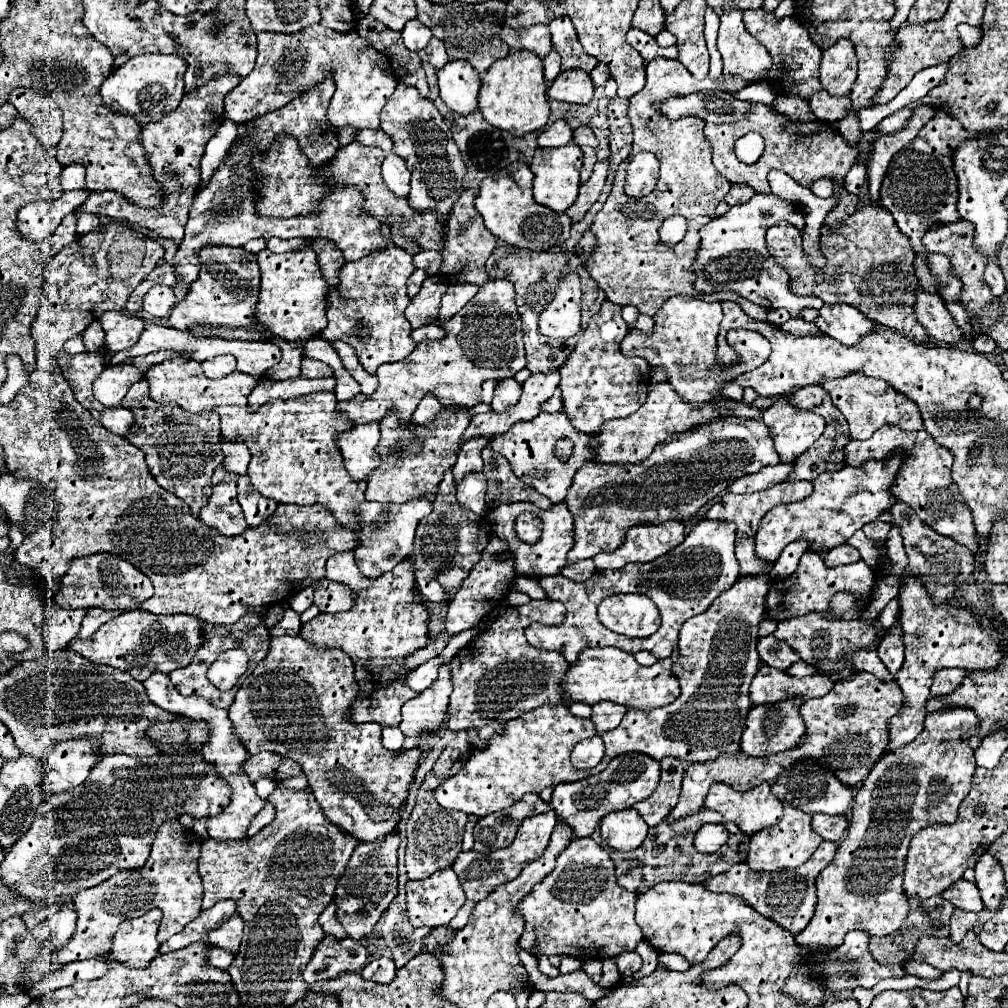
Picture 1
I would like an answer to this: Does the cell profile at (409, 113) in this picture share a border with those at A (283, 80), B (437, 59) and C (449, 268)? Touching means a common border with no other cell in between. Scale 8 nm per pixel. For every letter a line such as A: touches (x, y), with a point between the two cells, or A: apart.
A: touches (384, 104)
B: apart
C: touches (453, 204)

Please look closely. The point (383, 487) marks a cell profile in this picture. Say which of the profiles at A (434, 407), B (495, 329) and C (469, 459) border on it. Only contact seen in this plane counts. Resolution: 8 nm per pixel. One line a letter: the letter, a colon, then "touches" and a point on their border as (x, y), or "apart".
A: touches (430, 421)
B: touches (397, 413)
C: touches (457, 454)

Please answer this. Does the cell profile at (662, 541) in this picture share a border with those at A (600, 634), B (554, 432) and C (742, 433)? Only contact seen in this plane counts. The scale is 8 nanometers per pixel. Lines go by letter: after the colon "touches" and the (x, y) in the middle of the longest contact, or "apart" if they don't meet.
A: touches (642, 562)
B: apart
C: touches (635, 526)

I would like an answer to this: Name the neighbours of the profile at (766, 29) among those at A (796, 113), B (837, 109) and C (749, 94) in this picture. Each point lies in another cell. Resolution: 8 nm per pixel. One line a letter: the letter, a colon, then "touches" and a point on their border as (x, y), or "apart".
A: touches (795, 94)
B: touches (814, 93)
C: touches (772, 86)

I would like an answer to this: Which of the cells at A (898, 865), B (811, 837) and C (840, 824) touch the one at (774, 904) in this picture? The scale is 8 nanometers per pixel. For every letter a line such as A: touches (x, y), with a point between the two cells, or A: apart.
A: touches (815, 890)
B: touches (782, 869)
C: touches (830, 840)

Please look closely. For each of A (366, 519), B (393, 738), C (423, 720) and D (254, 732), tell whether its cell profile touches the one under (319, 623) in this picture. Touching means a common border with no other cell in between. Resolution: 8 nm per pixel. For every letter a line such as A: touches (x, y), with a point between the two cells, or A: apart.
A: touches (377, 576)
B: touches (390, 726)
C: touches (402, 707)
D: touches (354, 680)

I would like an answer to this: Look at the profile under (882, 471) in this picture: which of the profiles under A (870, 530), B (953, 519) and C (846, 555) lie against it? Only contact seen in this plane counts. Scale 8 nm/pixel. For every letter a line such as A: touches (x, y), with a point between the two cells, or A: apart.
A: touches (869, 522)
B: touches (881, 460)
C: touches (836, 546)

